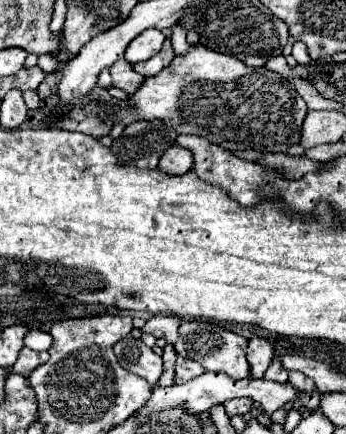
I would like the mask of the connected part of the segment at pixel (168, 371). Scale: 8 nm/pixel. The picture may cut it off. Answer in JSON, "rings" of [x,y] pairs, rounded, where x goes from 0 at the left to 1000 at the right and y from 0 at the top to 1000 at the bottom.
{"rings":[[[494,793],[477,797],[477,811],[471,811],[471,866],[460,871],[454,889],[494,889],[500,885],[500,871],[506,871],[506,806]]]}

